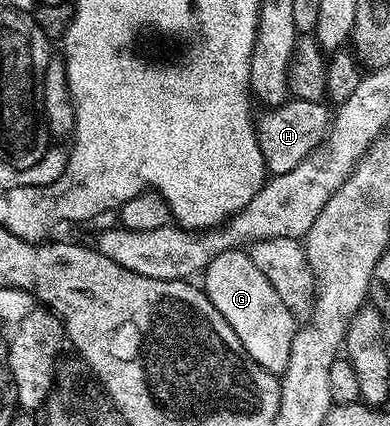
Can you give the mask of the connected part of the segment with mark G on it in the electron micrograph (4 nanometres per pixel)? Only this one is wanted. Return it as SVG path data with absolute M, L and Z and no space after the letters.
M238 248L217 255L203 270L201 279L205 295L234 329L249 358L268 372L284 374L296 335L297 319L283 304L267 277L251 261L248 252Z

